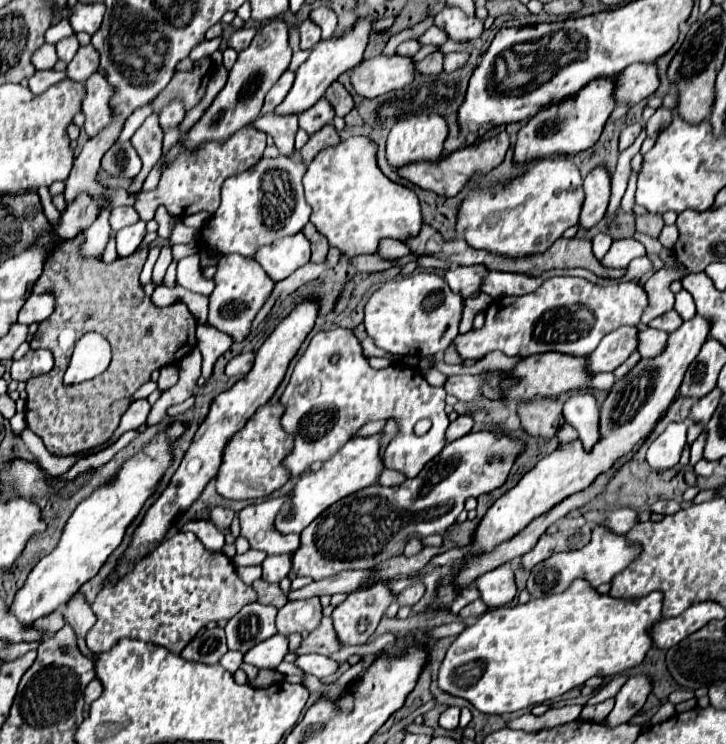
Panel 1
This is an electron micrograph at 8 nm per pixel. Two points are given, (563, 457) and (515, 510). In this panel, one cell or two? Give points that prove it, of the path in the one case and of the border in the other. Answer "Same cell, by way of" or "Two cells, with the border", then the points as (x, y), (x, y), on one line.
Same cell, by way of (514, 508)

